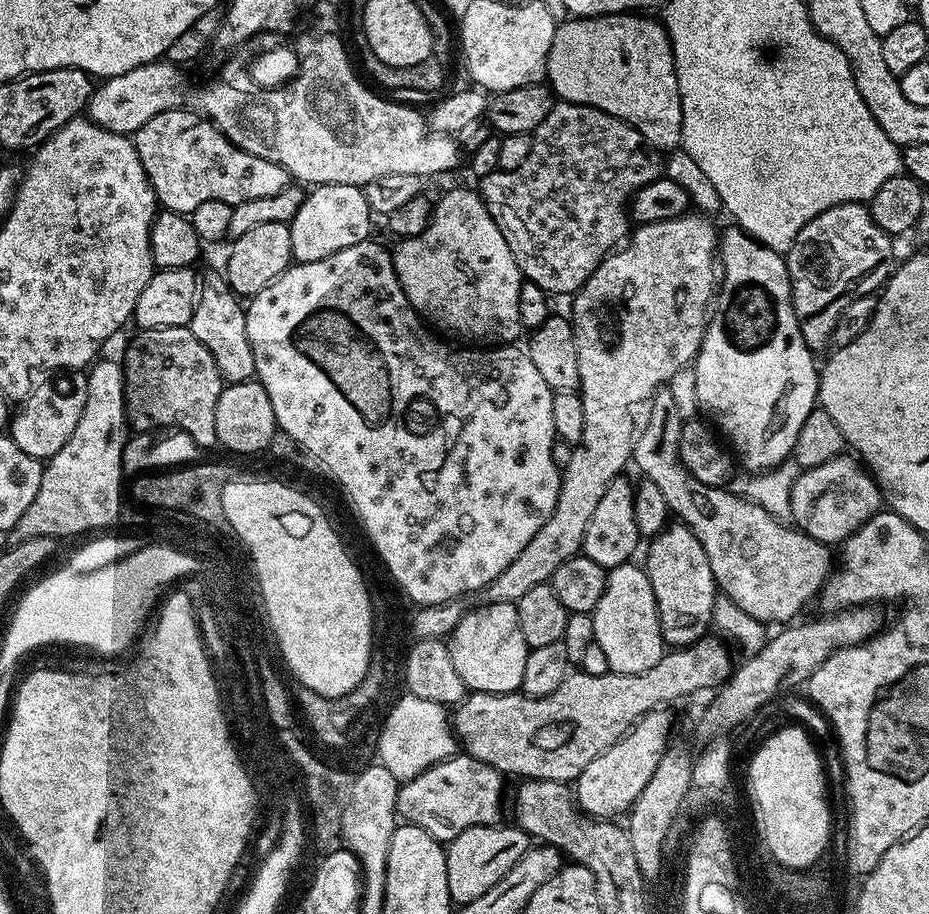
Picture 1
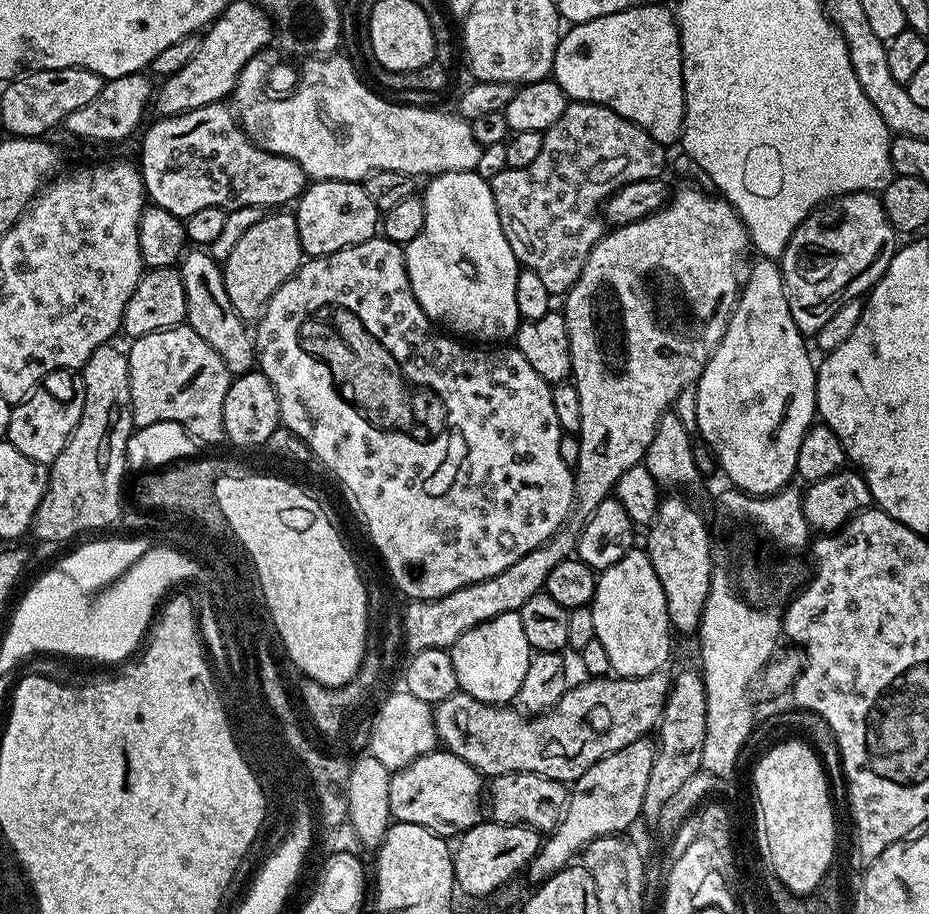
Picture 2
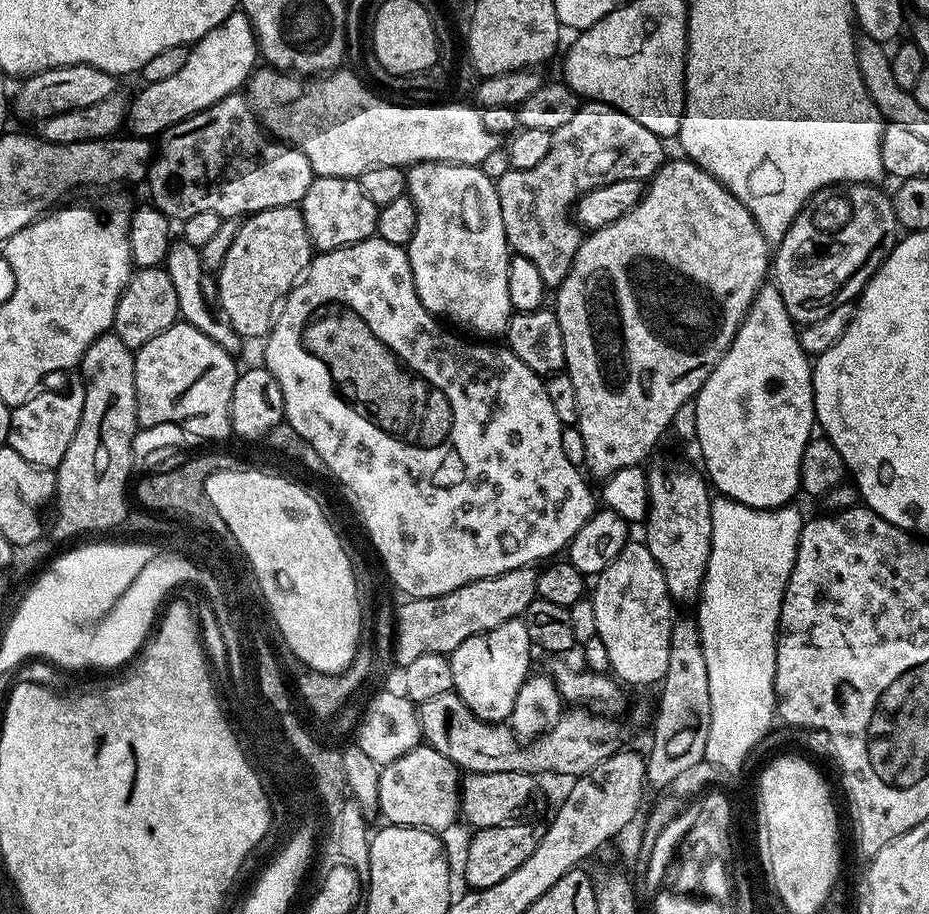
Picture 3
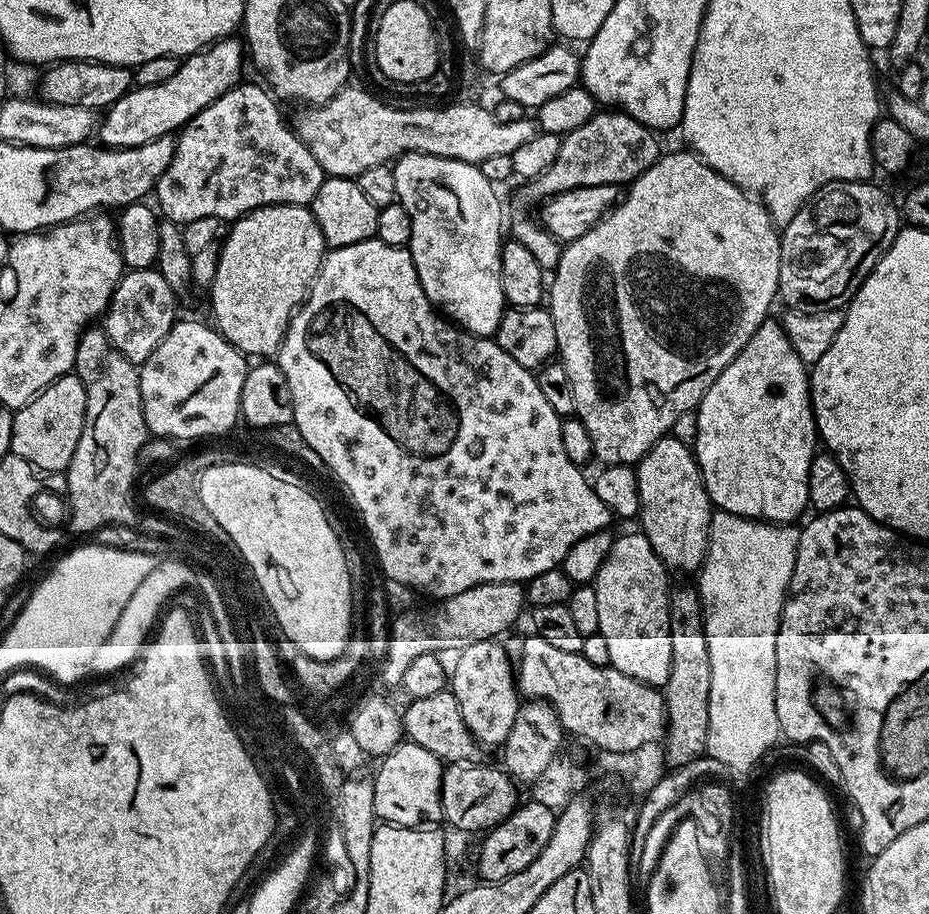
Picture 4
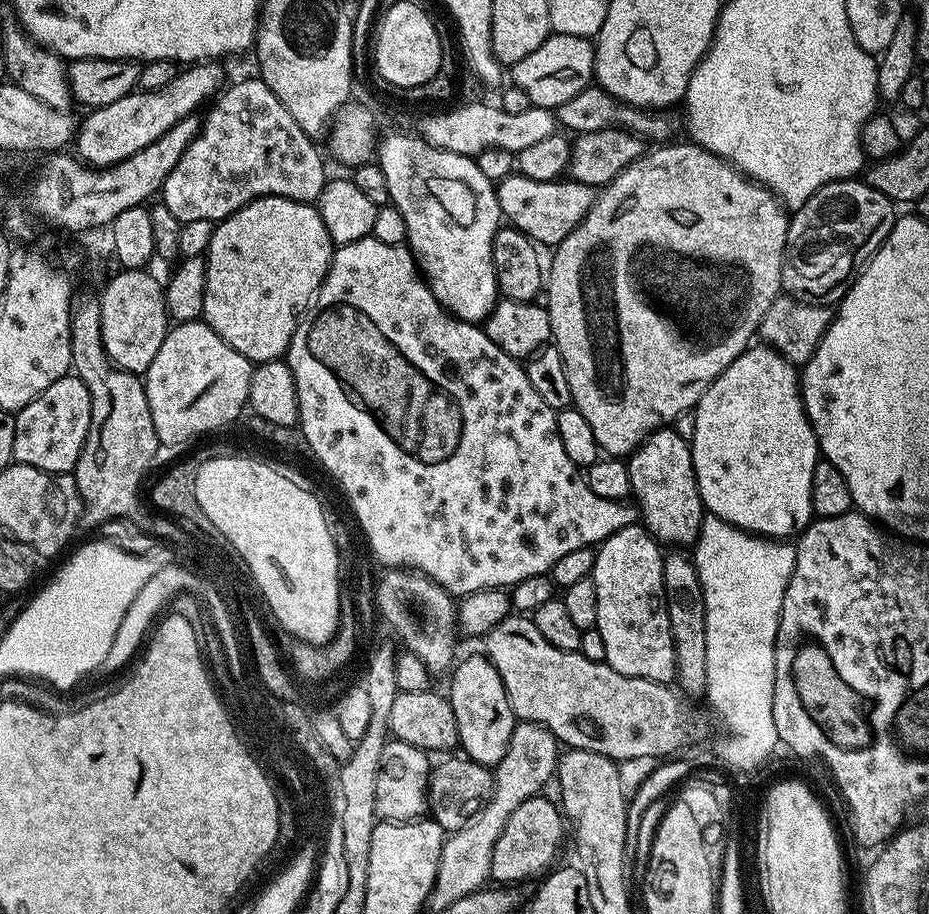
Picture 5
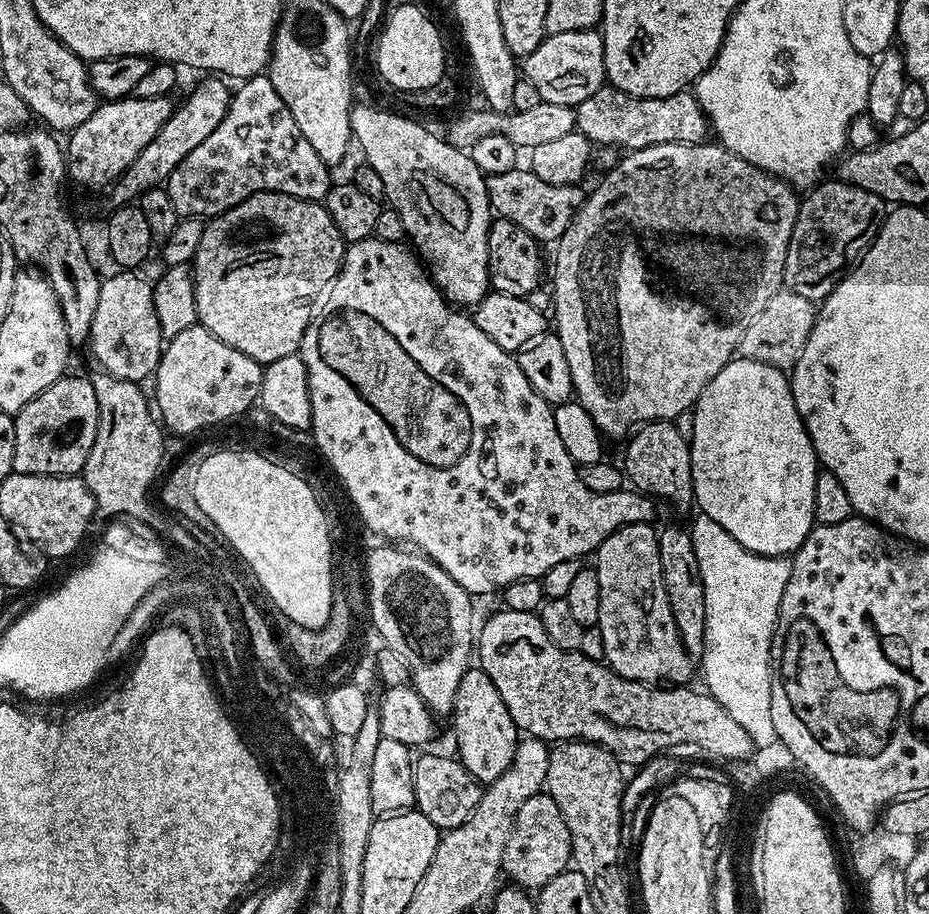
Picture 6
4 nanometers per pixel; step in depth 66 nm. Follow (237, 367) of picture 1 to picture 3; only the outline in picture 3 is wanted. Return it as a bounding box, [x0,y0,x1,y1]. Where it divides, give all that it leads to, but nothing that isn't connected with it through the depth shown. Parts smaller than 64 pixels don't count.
[163,238,242,354]

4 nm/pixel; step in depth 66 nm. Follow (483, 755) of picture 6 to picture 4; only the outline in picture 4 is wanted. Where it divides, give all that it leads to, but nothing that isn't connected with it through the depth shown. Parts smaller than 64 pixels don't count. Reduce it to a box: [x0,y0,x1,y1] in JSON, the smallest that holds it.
[450,639,521,746]

